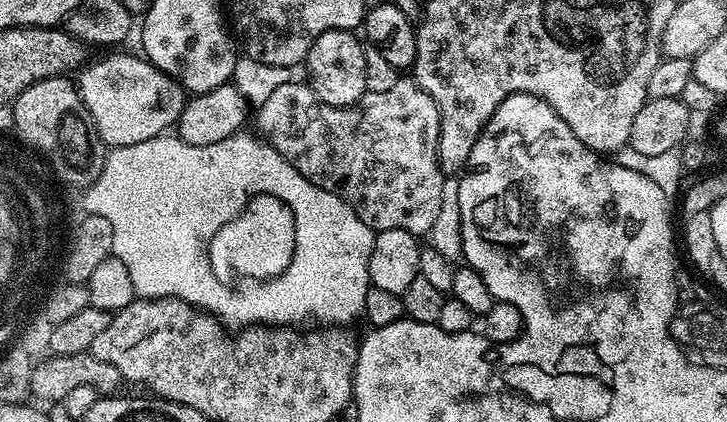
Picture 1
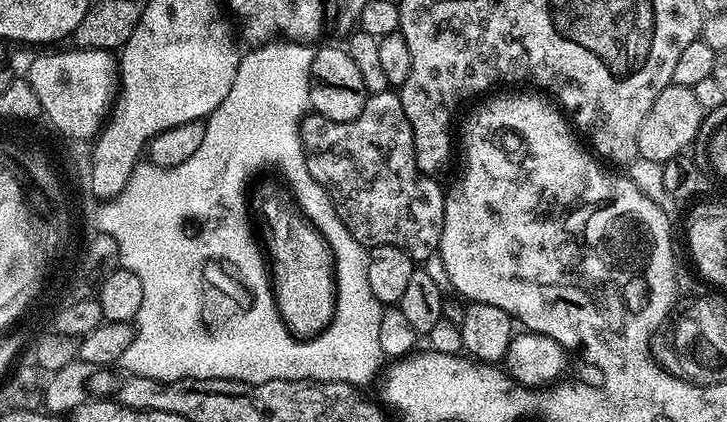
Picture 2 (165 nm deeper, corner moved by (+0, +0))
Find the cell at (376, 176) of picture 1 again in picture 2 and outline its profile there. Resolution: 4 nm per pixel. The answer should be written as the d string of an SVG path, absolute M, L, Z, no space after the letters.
M395 91L373 92L368 97L366 106L358 118L350 122L334 122L325 116L309 114L300 121L300 141L304 144L304 155L306 156L306 166L314 178L328 191L328 197L332 199L336 206L336 213L341 222L350 230L350 234L359 244L365 246L398 246L407 256L411 256L413 261L423 262L438 252L440 239L442 238L442 226L444 225L444 198L445 189L436 185L437 181L431 176L424 176L416 165L414 158L414 138L410 130L410 122L406 122L406 110L402 110L402 102Z

